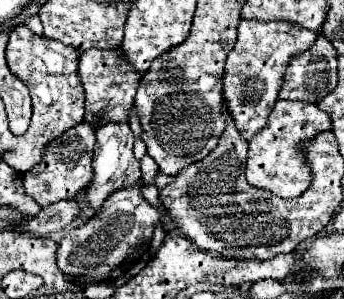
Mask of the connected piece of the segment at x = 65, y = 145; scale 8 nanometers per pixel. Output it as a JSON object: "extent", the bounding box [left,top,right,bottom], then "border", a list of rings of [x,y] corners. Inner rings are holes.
{"extent":[23,123,95,207],"border":[[[87,123],[75,125],[75,129],[67,129],[63,137],[57,137],[47,145],[43,153],[43,161],[23,173],[23,187],[29,197],[33,197],[41,207],[49,203],[57,203],[61,199],[71,199],[81,189],[85,189],[93,177],[91,161],[93,161],[93,145],[95,145],[95,129]]]}

